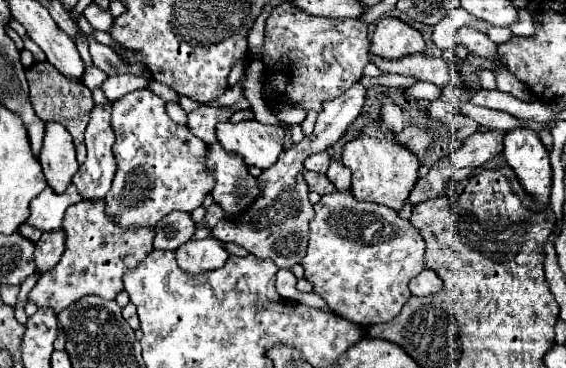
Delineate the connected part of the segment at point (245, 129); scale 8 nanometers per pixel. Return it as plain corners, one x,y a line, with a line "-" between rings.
257,119
241,121
237,125
227,121
227,123
217,125
217,141
223,145
223,149
227,153
241,155
245,165
251,165
251,167
257,167
257,169
269,169
277,161
279,153
283,151
285,129
279,127
279,125
263,125

